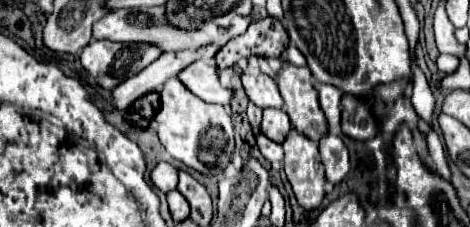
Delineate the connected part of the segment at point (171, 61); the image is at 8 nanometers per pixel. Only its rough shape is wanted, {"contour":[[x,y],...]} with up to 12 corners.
{"contour":[[219,44],[161,54],[121,82],[113,106],[125,112],[137,98],[161,90],[199,58],[213,60]]}

